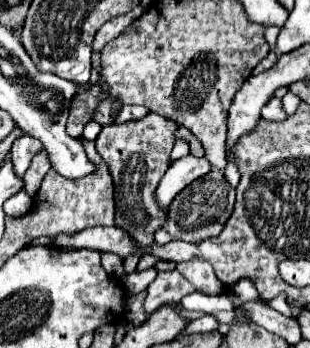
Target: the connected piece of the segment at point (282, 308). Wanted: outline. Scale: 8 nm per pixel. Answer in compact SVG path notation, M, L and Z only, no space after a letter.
M281 293L276 298L271 299L271 301L265 301L265 305L269 305L271 309L275 309L283 315L291 315L291 308L286 301L285 293Z

